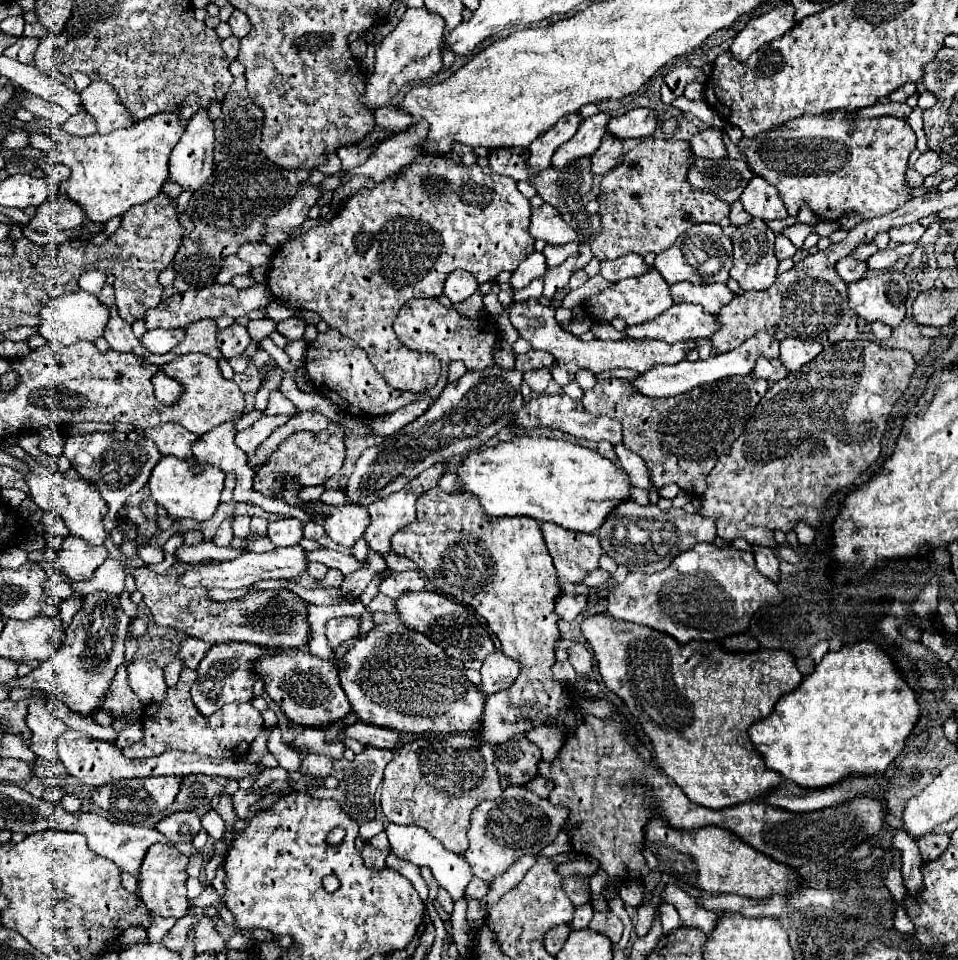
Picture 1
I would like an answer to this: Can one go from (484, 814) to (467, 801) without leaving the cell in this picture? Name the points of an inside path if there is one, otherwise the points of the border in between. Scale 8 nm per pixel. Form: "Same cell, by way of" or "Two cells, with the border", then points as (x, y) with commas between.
Two cells, with the border (463, 853), (466, 852), (469, 846), (467, 833), (474, 808), (482, 802), (497, 800), (502, 796), (503, 790)

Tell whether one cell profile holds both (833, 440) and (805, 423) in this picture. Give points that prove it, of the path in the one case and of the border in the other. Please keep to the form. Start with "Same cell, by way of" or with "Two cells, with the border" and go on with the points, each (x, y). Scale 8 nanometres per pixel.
Same cell, by way of (819, 435)

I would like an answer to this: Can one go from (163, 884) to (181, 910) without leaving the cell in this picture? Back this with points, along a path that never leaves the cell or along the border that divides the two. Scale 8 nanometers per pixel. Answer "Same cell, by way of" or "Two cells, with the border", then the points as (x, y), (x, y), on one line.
Same cell, by way of (173, 895)

